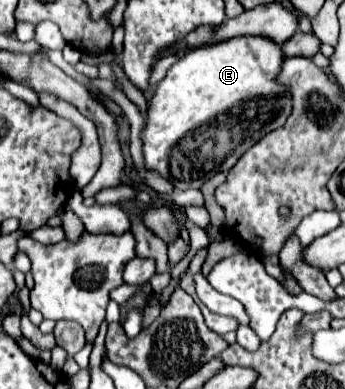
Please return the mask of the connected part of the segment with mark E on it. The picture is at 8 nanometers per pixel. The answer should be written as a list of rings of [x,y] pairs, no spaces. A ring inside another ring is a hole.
[[[239,37],[227,43],[201,47],[171,65],[165,79],[155,87],[147,105],[145,129],[141,133],[145,169],[161,173],[175,189],[199,189],[209,177],[231,169],[239,157],[263,135],[281,127],[291,113],[291,97],[281,83],[275,83],[283,65],[281,47],[263,37]]]

